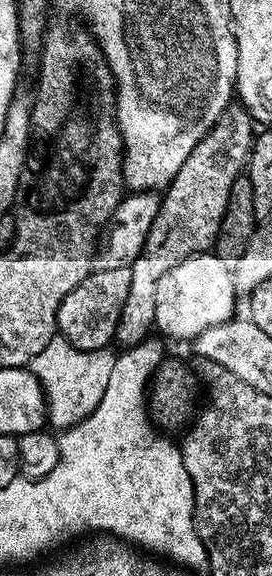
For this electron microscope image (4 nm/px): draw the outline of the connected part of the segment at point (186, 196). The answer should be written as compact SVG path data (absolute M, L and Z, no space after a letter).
M230 103L221 112L219 119L211 127L211 131L207 131L207 135L203 135L203 139L199 139L195 151L191 151L191 155L187 155L187 163L183 163L183 167L179 167L175 179L169 182L164 190L161 206L155 215L155 223L151 223L151 231L145 240L145 250L138 255L131 267L131 289L127 294L127 301L123 305L115 336L118 342L122 341L122 346L138 345L150 334L148 331L149 329L151 331L154 326L155 291L159 288L159 279L163 279L163 275L167 275L167 271L171 271L171 267L183 263L183 259L193 257L196 253L210 252L216 246L217 232L229 206L231 187L235 183L235 179L242 176L249 154L255 149L253 128L255 128L253 116L245 110L244 105Z

